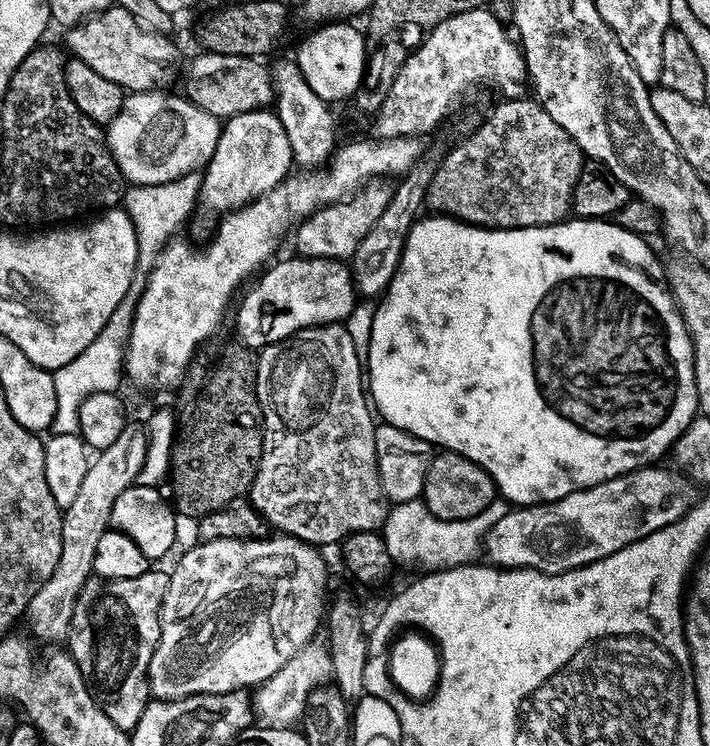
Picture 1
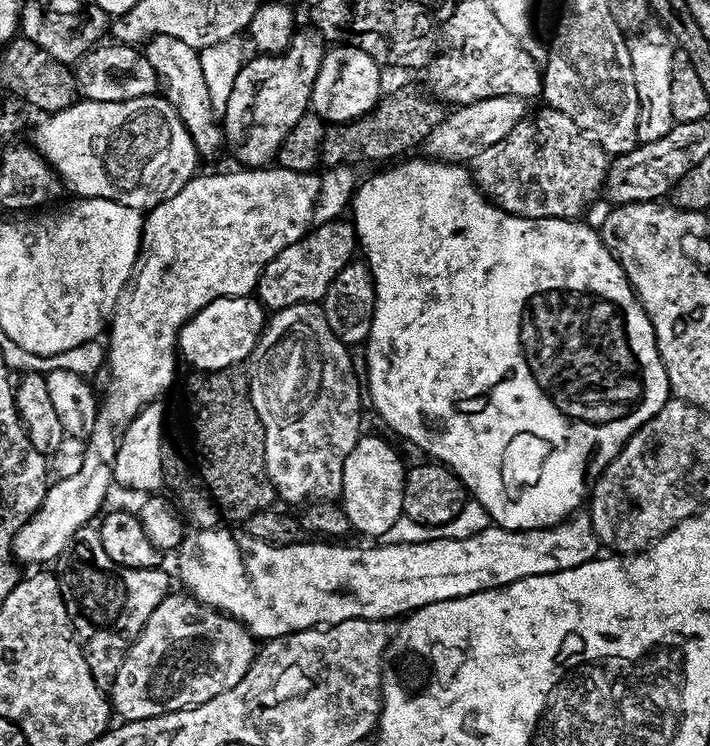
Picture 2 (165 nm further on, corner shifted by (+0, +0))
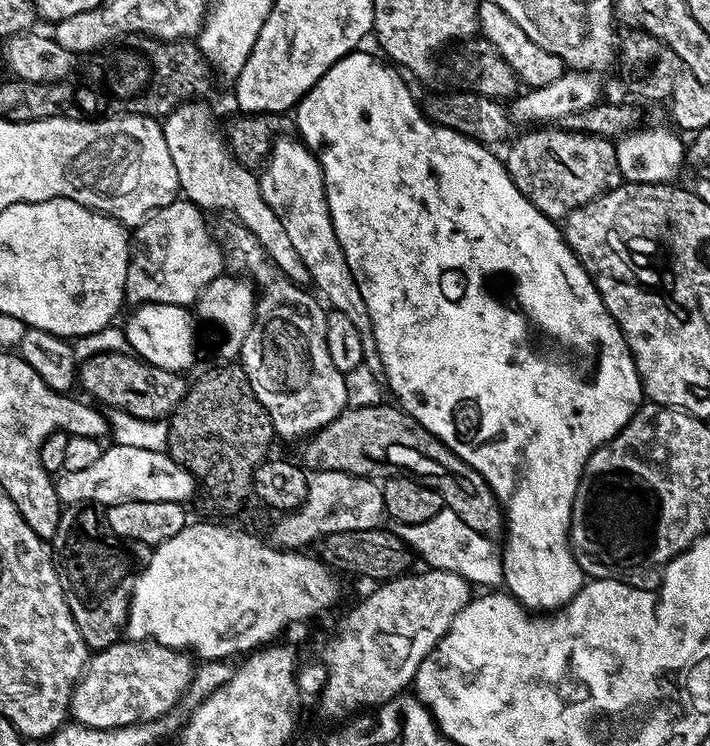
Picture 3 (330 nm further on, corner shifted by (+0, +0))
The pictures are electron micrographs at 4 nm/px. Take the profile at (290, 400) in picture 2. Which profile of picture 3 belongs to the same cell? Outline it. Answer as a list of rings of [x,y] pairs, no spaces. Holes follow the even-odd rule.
[[[232,222],[232,225],[225,230],[222,251],[229,273],[243,274],[255,281],[259,287],[260,284],[264,287],[264,293],[262,291],[259,293],[256,302],[256,317],[238,353],[239,363],[250,378],[250,386],[254,386],[254,394],[258,402],[262,402],[262,406],[270,414],[273,433],[284,440],[299,441],[301,438],[307,438],[318,429],[334,422],[334,418],[338,418],[338,414],[342,414],[344,409],[349,407],[345,375],[334,366],[327,350],[328,312],[325,305],[311,291],[286,279],[280,273],[279,266],[268,259],[266,250],[260,245],[258,238],[241,223]]]

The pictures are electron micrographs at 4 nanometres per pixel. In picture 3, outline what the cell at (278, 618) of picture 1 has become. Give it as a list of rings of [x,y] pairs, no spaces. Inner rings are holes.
[[[125,639],[108,648],[99,649],[89,659],[75,688],[70,695],[70,716],[75,723],[85,724],[88,728],[127,728],[130,724],[143,724],[145,720],[158,720],[169,715],[172,707],[185,699],[192,684],[194,664],[184,660],[185,653],[172,648],[164,648],[155,642],[141,642]]]

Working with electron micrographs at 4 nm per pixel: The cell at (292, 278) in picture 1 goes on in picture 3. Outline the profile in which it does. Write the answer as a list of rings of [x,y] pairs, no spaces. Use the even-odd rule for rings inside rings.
[[[142,304],[131,311],[128,321],[122,324],[129,349],[147,364],[162,370],[187,373],[187,368],[196,360],[197,321],[193,313],[182,304]]]

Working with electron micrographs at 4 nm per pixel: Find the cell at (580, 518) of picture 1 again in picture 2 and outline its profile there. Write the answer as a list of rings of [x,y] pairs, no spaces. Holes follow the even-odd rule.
[[[573,514],[562,523],[555,524],[552,528],[535,528],[534,530],[515,532],[514,530],[506,530],[505,528],[497,528],[495,526],[484,526],[470,533],[466,538],[419,540],[413,544],[386,544],[380,542],[377,543],[377,548],[351,548],[350,545],[344,544],[348,542],[316,542],[320,544],[305,542],[294,545],[267,544],[266,541],[258,541],[247,534],[241,535],[242,538],[239,540],[238,537],[231,536],[227,532],[228,530],[227,527],[217,526],[214,528],[192,530],[185,535],[178,549],[180,557],[176,560],[177,566],[180,567],[180,580],[184,583],[183,591],[191,596],[193,600],[199,600],[201,604],[215,608],[217,612],[225,613],[234,617],[235,620],[239,620],[252,633],[253,637],[259,638],[264,642],[276,640],[280,636],[289,636],[292,632],[301,632],[307,628],[327,626],[337,624],[338,622],[346,622],[347,620],[383,620],[388,622],[391,621],[391,616],[400,618],[416,608],[421,608],[427,604],[442,602],[450,598],[462,598],[466,594],[478,594],[482,590],[490,590],[491,588],[501,588],[507,584],[513,584],[515,580],[521,580],[522,578],[570,570],[574,566],[582,566],[588,560],[597,559],[598,556],[598,551],[596,552],[598,541],[592,529],[592,519],[587,514]]]

